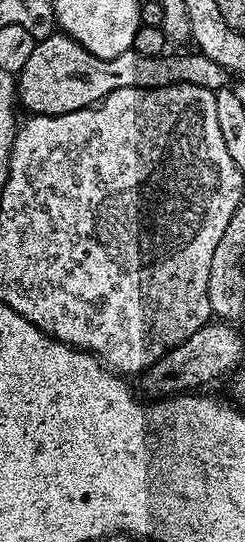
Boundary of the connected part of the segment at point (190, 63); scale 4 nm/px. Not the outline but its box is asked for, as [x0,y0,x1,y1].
[16,31,228,117]

